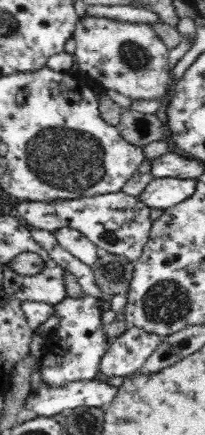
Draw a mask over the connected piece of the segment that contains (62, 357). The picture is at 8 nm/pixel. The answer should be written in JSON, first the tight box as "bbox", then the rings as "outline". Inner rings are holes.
{"bbox":[40,294,109,388],"outline":[[[84,294],[78,299],[65,298],[63,302],[53,305],[54,314],[59,316],[59,324],[46,338],[40,358],[40,375],[47,386],[57,388],[68,382],[94,379],[99,372],[101,356],[109,350],[107,336],[101,327],[102,300]]]}

